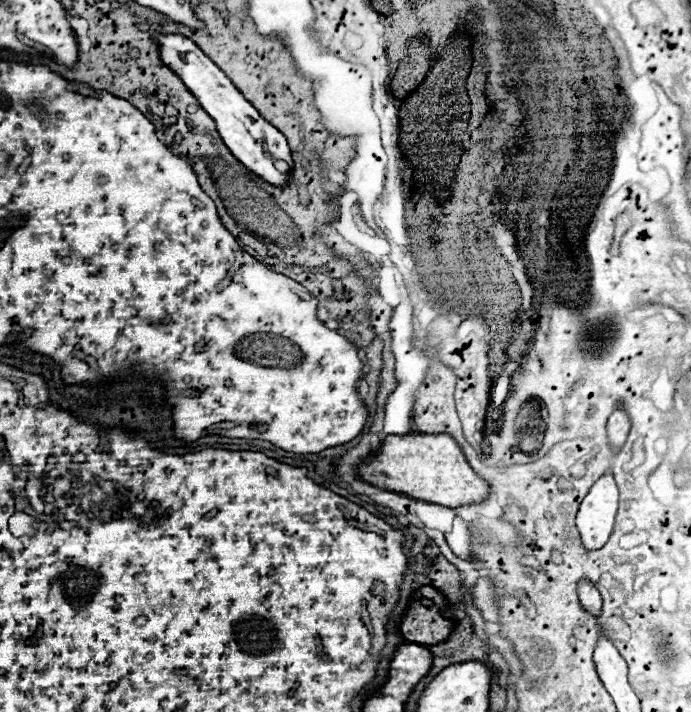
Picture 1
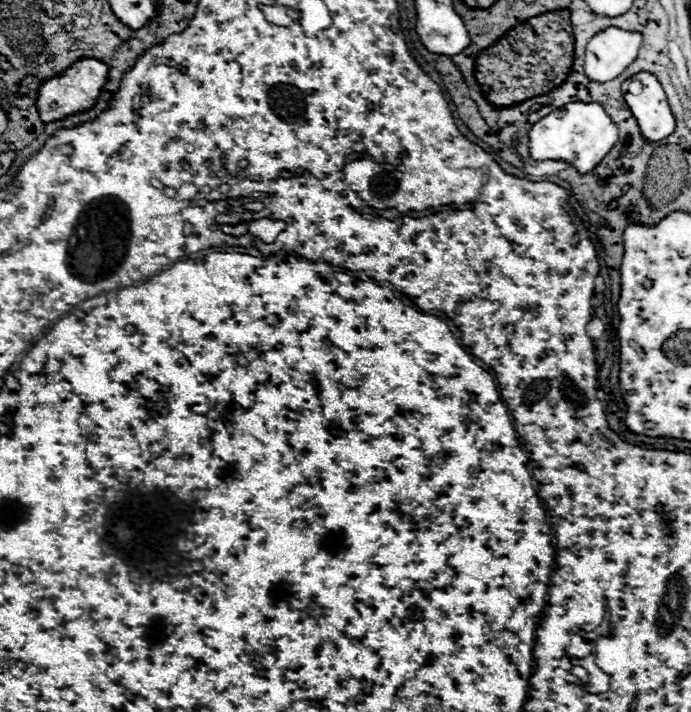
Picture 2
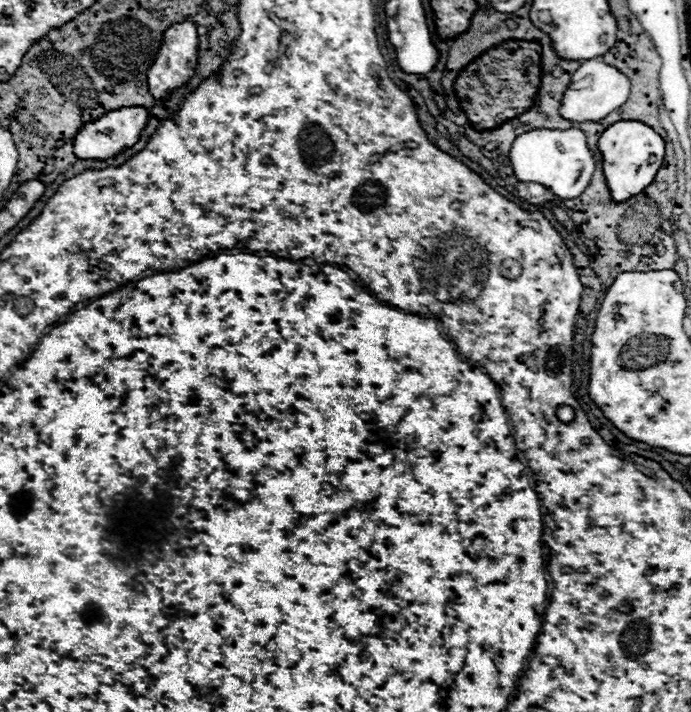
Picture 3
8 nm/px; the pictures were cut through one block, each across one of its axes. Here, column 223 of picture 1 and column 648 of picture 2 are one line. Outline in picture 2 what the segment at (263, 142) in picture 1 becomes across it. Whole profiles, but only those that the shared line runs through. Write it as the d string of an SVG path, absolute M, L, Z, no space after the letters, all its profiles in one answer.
M638 72L630 76L622 84L622 94L648 140L662 140L674 132L674 114L654 74Z

